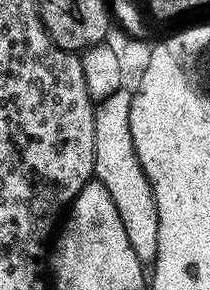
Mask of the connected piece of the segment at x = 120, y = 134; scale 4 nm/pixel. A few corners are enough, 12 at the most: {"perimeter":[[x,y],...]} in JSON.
{"perimeter":[[132,92],[98,102],[94,169],[140,262],[157,207],[129,129]]}

